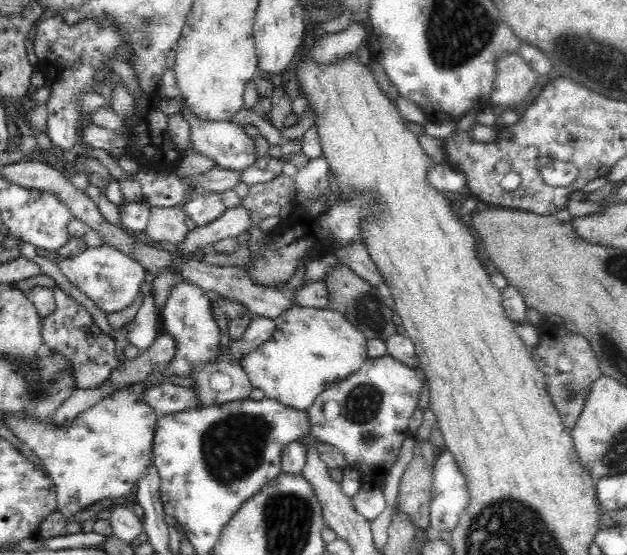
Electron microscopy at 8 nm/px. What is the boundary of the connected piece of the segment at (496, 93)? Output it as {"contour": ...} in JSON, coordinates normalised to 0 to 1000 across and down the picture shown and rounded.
{"contour":[[[825,94],[794,101],[788,124],[791,137],[778,182],[780,191],[805,195],[823,189],[836,180],[855,151],[856,133]]]}

